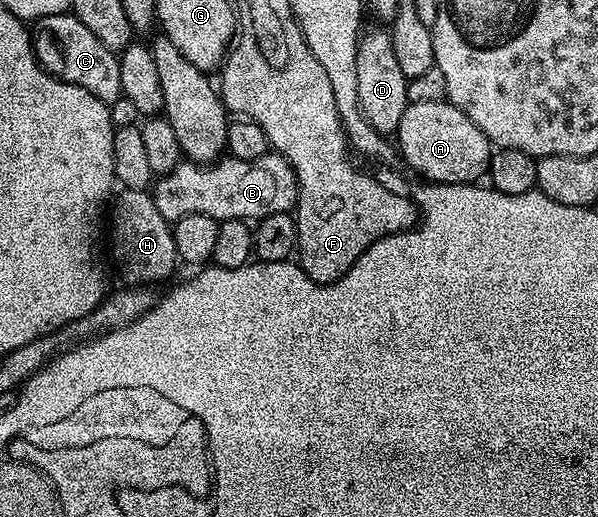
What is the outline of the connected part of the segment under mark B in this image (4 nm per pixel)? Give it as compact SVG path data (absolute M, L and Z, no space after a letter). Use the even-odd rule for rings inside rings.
M269 152L258 160L238 160L231 156L221 157L211 164L201 164L181 160L172 173L165 174L154 186L154 197L158 211L171 224L182 216L191 214L205 214L220 222L242 218L245 220L259 220L271 214L286 214L295 207L298 187L294 168L278 153Z

